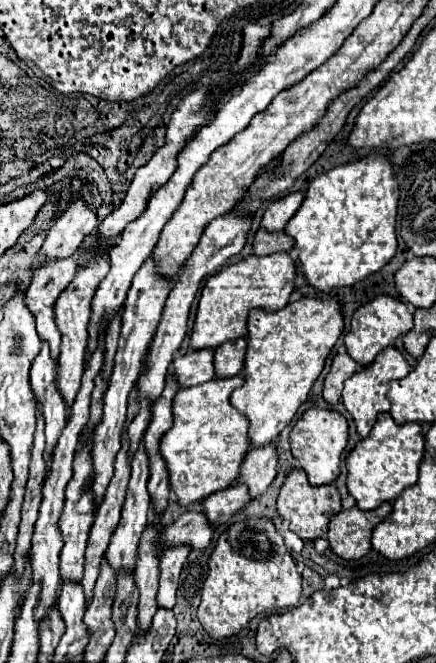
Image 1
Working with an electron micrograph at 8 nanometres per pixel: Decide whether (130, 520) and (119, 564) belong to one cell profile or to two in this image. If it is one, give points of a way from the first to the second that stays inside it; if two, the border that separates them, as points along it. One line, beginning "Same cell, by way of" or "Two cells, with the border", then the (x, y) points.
Same cell, by way of (116, 557)

